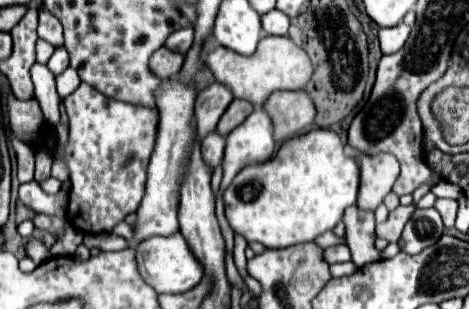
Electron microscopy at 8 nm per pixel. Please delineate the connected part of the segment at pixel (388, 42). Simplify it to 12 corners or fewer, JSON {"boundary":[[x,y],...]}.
{"boundary":[[410,26],[380,28],[382,54],[398,52],[406,44]]}

